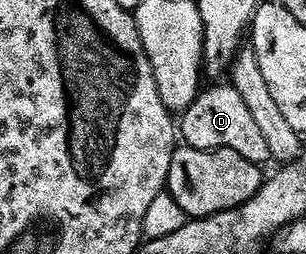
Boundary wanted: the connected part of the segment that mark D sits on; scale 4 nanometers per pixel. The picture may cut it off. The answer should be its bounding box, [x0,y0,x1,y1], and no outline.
[180,84,270,164]

